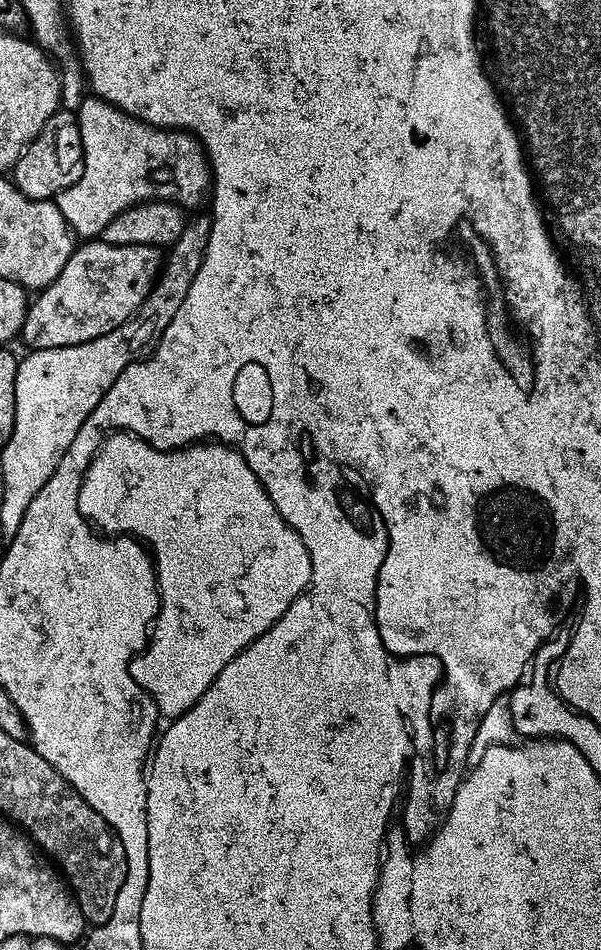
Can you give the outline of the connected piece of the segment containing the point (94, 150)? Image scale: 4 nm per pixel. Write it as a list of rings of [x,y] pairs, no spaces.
[[[89,95],[81,99],[78,105],[78,148],[82,153],[82,167],[73,184],[62,189],[54,200],[77,237],[99,237],[106,226],[110,226],[110,222],[118,218],[118,214],[122,214],[127,208],[135,208],[137,204],[167,202],[191,210],[203,200],[205,203],[209,199],[213,185],[212,165],[208,163],[204,145],[192,133],[145,124],[135,116],[129,116],[121,108],[101,100],[99,96]]]

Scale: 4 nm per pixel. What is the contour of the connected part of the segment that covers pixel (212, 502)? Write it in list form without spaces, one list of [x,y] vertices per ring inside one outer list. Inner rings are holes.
[[[114,432],[105,439],[94,461],[92,472],[89,472],[87,481],[83,483],[84,490],[81,492],[80,508],[88,513],[89,519],[93,519],[96,524],[101,524],[103,528],[117,529],[124,533],[138,532],[141,537],[147,537],[152,541],[159,559],[156,572],[158,584],[162,589],[162,614],[158,614],[155,624],[150,629],[150,639],[145,643],[143,649],[132,657],[129,672],[138,687],[143,688],[151,696],[159,715],[175,718],[188,708],[193,708],[204,697],[210,685],[216,681],[220,671],[226,665],[231,664],[232,659],[243,648],[250,646],[250,642],[254,642],[262,634],[269,632],[274,626],[274,622],[278,622],[278,618],[282,618],[282,614],[286,614],[288,607],[299,596],[304,595],[304,591],[311,584],[313,577],[310,554],[306,550],[302,538],[278,514],[274,502],[266,494],[260,479],[250,470],[244,456],[232,445],[219,442],[197,442],[187,448],[162,452],[144,440],[134,437],[131,433]]]

